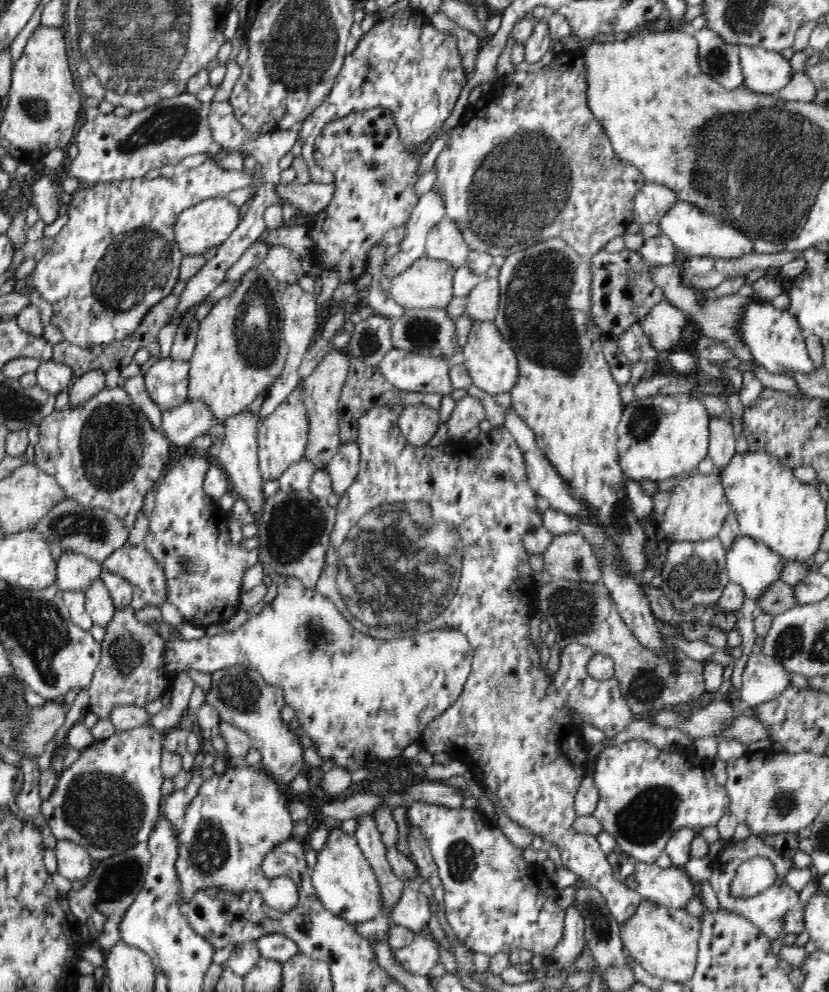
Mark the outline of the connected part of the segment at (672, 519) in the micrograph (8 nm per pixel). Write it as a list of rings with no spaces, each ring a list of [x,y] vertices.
[[[695,470],[679,481],[670,493],[668,506],[659,524],[669,541],[696,542],[717,536],[731,511],[718,472],[704,475]]]

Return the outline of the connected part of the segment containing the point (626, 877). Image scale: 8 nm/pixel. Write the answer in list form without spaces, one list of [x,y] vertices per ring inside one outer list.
[[[614,849],[606,858],[612,865],[614,877],[626,886],[638,891],[643,900],[684,909],[688,901],[699,894],[697,883],[692,880],[684,868],[674,865],[669,868],[660,868],[656,863],[640,862],[617,849]]]

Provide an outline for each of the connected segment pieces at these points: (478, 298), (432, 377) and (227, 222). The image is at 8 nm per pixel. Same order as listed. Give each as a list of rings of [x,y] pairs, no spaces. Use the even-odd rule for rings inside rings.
[[[482,277],[482,280],[467,295],[465,312],[475,321],[493,321],[499,305],[499,280]]]
[[[390,349],[379,362],[382,374],[390,384],[408,392],[451,394],[450,360],[443,356],[426,356],[407,350]]]
[[[226,197],[208,198],[178,214],[174,237],[183,257],[204,255],[210,248],[220,247],[239,226],[239,209]]]

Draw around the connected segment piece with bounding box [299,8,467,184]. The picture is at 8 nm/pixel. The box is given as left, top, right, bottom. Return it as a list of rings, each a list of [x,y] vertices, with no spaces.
[[[410,8],[397,10],[392,17],[380,22],[364,34],[357,42],[355,49],[346,55],[342,68],[330,89],[324,102],[318,105],[301,122],[299,139],[302,140],[301,155],[307,162],[312,182],[325,180],[328,184],[332,182],[332,172],[326,171],[314,159],[314,146],[317,136],[322,128],[330,121],[338,120],[347,114],[366,110],[372,107],[382,106],[392,110],[394,122],[400,131],[400,141],[408,149],[428,142],[443,128],[445,122],[450,118],[454,106],[466,84],[466,72],[462,65],[462,56],[458,51],[458,37],[438,31],[424,16],[420,16]]]

